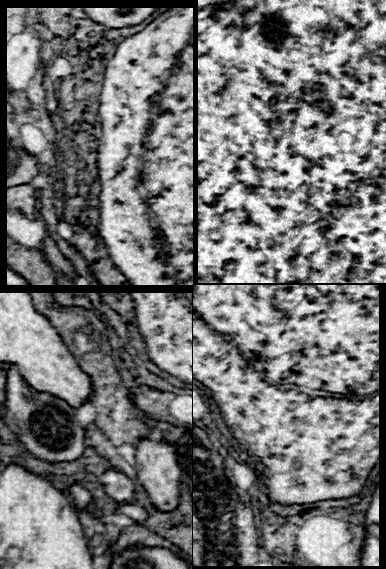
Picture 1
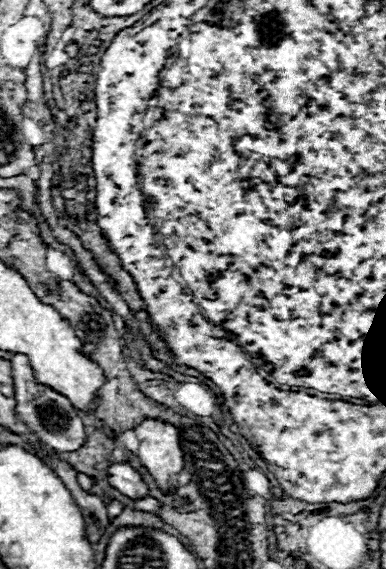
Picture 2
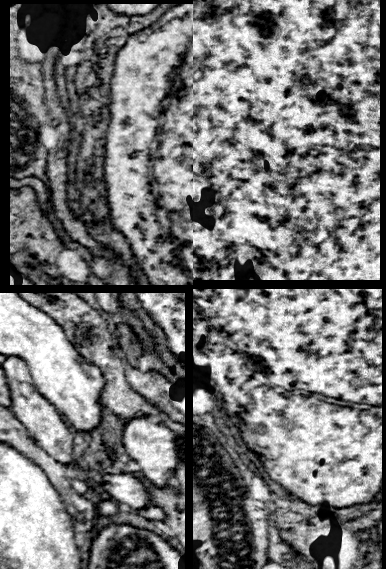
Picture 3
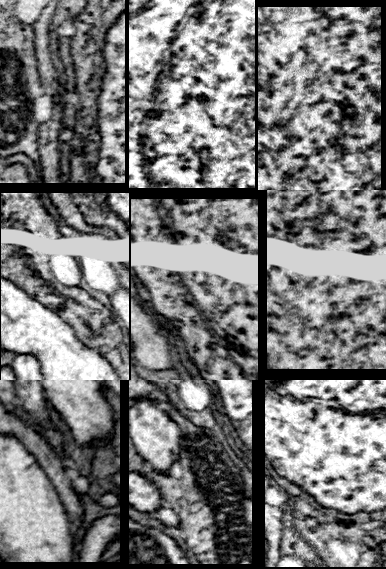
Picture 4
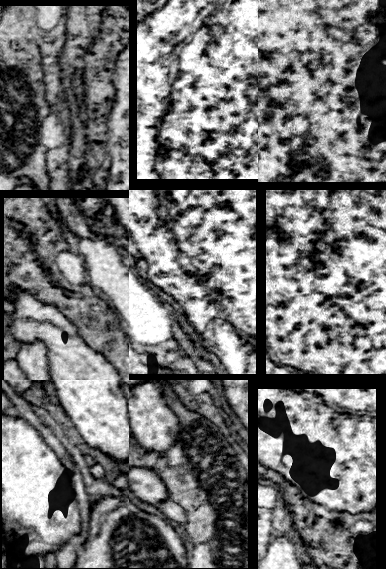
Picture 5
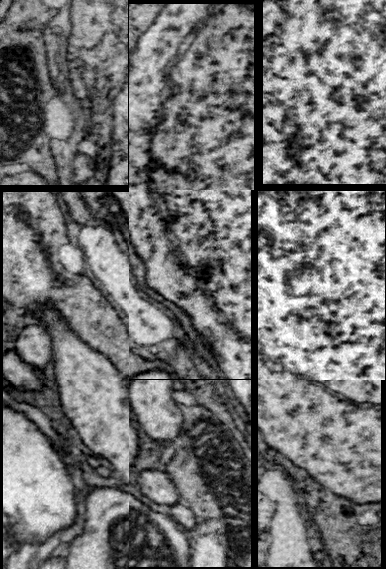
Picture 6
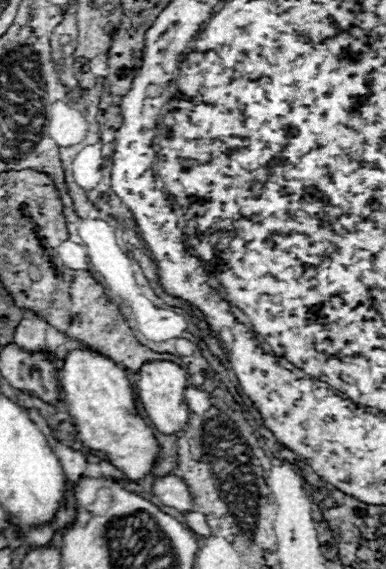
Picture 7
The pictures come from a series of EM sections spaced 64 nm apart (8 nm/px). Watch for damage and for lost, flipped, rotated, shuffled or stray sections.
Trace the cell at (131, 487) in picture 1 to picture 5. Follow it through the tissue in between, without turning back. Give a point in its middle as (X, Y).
(143, 483)

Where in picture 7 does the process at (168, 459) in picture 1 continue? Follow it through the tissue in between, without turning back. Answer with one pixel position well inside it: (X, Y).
(162, 385)

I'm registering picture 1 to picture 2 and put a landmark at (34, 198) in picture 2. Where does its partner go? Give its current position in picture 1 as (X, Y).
(40, 205)

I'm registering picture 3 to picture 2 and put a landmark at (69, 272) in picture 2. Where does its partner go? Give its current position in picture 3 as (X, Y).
(79, 275)

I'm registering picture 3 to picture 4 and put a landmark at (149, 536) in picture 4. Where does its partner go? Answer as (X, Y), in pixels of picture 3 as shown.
(147, 535)

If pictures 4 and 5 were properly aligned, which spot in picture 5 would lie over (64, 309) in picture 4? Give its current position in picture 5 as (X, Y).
(68, 308)

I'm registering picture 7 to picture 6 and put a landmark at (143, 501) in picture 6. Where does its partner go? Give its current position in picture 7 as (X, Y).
(150, 504)

